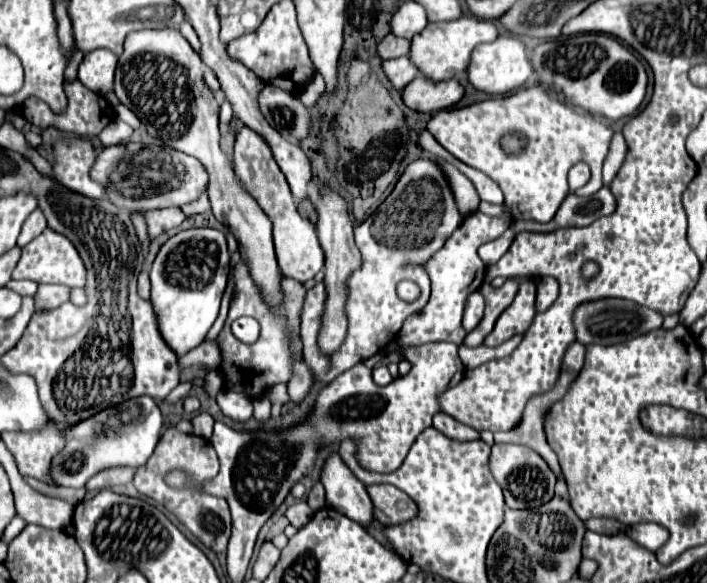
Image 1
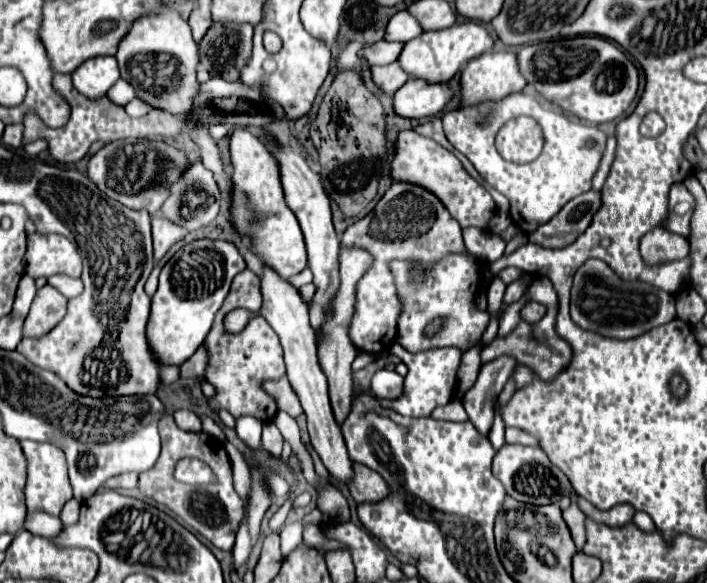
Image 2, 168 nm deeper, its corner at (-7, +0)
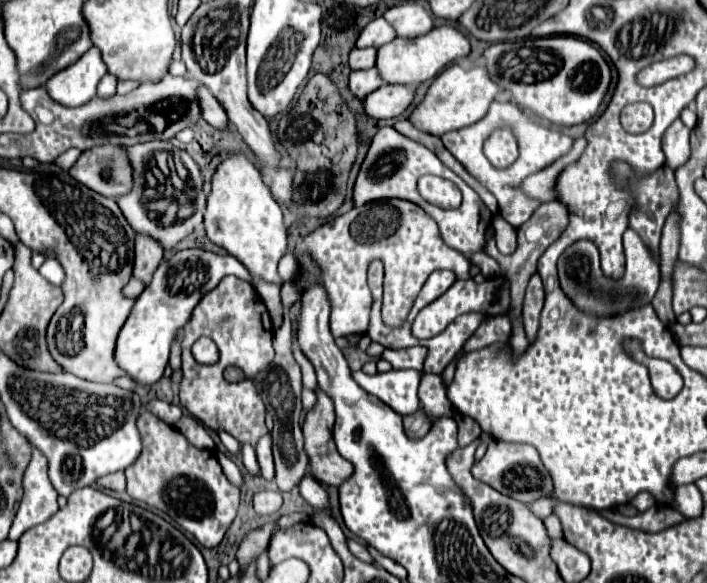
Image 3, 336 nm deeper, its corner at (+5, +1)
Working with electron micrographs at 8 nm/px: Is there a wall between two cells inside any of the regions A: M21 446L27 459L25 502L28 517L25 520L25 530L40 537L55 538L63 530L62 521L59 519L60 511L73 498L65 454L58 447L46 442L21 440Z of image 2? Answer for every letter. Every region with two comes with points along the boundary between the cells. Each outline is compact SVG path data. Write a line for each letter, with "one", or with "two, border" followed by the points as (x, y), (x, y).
A: two, border (28, 513), (46, 511), (58, 517)

